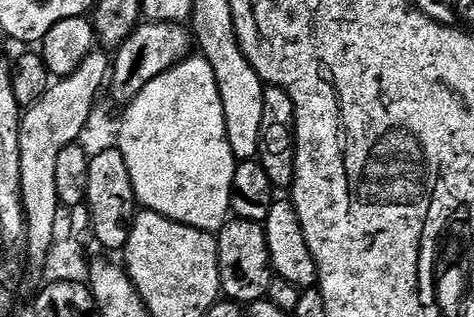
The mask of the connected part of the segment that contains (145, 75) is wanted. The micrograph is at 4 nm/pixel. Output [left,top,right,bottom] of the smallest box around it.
[112,21,190,105]

